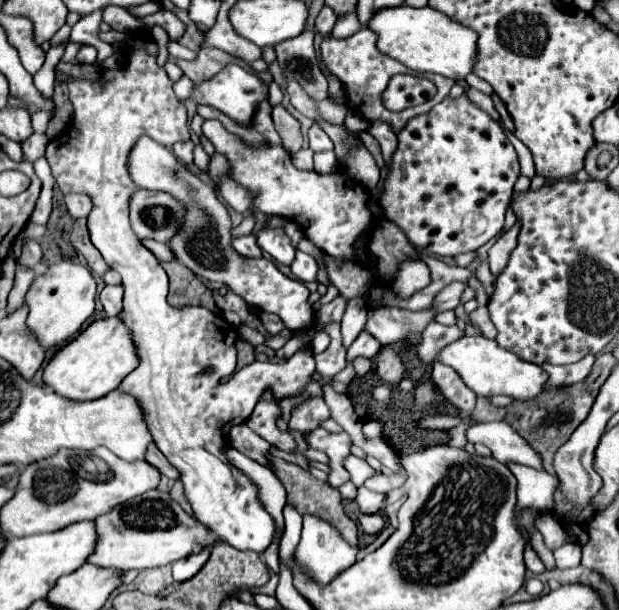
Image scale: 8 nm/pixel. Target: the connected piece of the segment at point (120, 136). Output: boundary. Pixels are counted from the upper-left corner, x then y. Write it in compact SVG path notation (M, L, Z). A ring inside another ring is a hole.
M127 46L121 56L123 60L127 60L127 64L117 70L103 70L99 82L87 82L87 80L74 79L62 74L56 76L56 82L66 83L69 86L69 100L75 108L75 114L73 114L71 130L65 136L49 142L47 162L63 194L75 192L75 194L91 196L93 210L87 222L91 242L101 252L109 268L117 270L123 280L125 298L123 298L123 310L119 312L119 318L133 336L139 364L131 374L127 374L127 378L123 378L117 390L137 398L155 446L179 472L179 480L185 486L185 496L193 506L195 518L201 524L205 524L217 538L229 542L237 550L255 550L261 554L275 536L273 518L257 500L257 486L237 468L227 464L221 448L229 444L227 430L249 418L265 388L273 390L275 400L299 394L303 386L309 382L309 376L316 370L315 358L313 358L313 352L309 350L297 350L283 364L257 362L239 372L239 382L221 384L223 376L235 374L237 328L225 320L221 320L219 324L215 314L209 314L209 310L201 306L177 310L167 304L167 274L159 264L159 258L141 244L137 234L133 234L133 228L129 222L129 198L137 190L137 184L129 178L127 160L133 146L137 144L137 138L141 136L149 136L167 148L171 148L175 142L189 140L191 130L187 124L187 108L175 96L173 80L167 76L165 68L161 68L157 64L157 58L151 56L143 46ZM207 366L215 370L211 374L203 374Z

